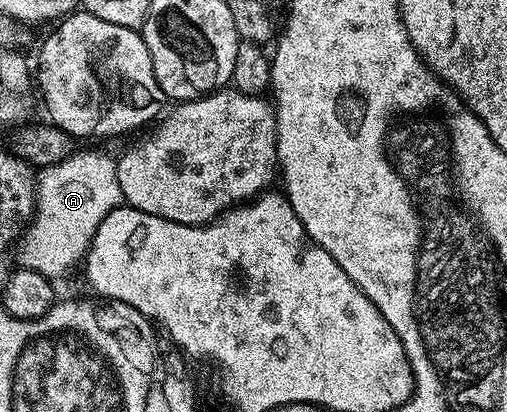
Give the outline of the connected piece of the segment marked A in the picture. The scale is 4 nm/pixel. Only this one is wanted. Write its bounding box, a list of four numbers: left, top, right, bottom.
[16,150,122,280]

